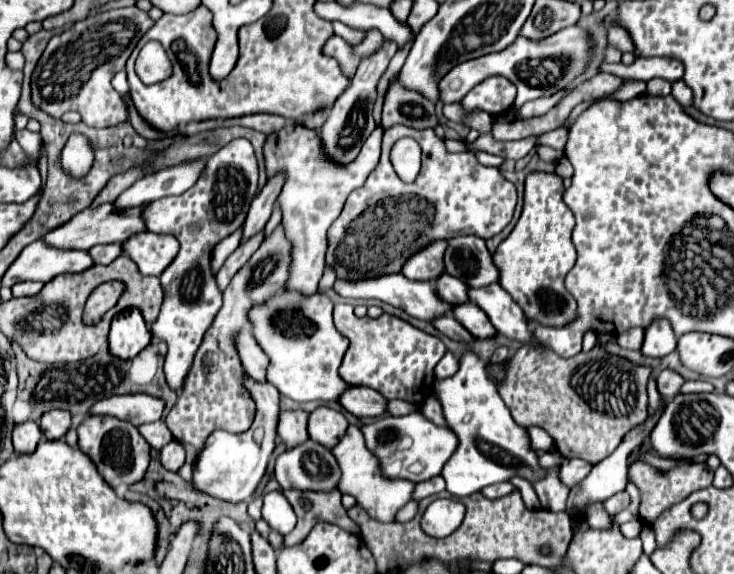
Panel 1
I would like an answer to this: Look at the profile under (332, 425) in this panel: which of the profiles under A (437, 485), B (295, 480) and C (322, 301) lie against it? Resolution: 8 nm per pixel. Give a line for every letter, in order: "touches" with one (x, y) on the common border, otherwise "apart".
A: apart
B: touches (319, 443)
C: touches (324, 403)

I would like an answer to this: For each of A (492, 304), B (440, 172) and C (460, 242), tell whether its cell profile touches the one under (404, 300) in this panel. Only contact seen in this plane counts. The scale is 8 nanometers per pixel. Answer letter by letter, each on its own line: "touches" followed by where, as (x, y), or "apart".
A: apart
B: touches (368, 278)
C: apart

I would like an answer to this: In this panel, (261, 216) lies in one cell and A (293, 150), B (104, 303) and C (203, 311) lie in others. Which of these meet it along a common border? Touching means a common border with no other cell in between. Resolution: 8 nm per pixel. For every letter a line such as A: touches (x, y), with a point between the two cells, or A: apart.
A: touches (282, 185)
B: apart
C: touches (248, 211)

